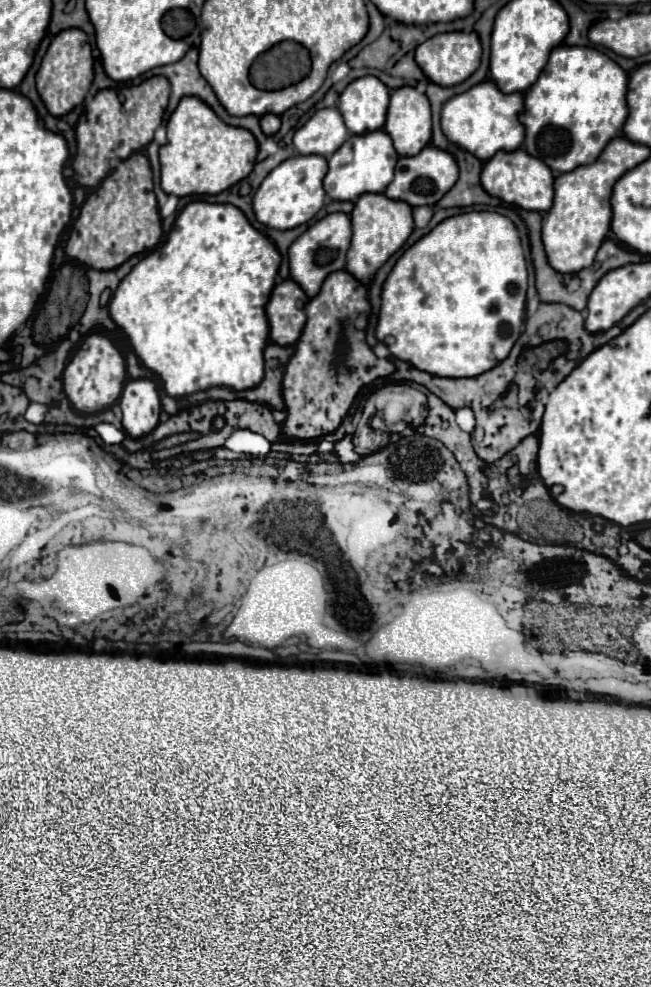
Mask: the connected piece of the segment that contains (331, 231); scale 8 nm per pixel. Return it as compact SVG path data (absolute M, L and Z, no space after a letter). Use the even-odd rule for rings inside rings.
M332 212L328 216L324 216L322 220L318 220L316 224L312 224L298 240L292 242L288 256L290 256L290 276L294 282L298 282L302 286L302 290L312 298L318 294L324 278L330 272L342 270L346 264L346 250L350 246L350 236L352 236L352 228L350 228L350 216L344 212Z

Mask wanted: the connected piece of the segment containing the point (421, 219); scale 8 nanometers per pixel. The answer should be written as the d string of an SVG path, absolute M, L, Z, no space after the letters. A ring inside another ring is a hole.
M414 208L414 222L418 228L424 228L432 218L432 208Z

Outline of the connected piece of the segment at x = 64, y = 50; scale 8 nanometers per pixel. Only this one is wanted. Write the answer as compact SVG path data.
M68 28L66 32L60 32L54 36L50 42L40 70L36 72L36 88L52 116L64 116L68 114L74 106L78 106L90 84L94 80L94 70L92 70L92 48L88 42L88 36L78 30L78 28Z

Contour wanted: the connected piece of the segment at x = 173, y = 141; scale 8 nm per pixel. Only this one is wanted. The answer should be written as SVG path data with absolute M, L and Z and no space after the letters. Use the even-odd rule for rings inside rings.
M186 96L186 100L178 104L168 120L166 130L168 142L160 146L162 190L166 194L218 194L252 172L258 152L258 142L252 132L222 124L222 120L214 116L214 110L206 108L202 100L194 100L194 96Z

